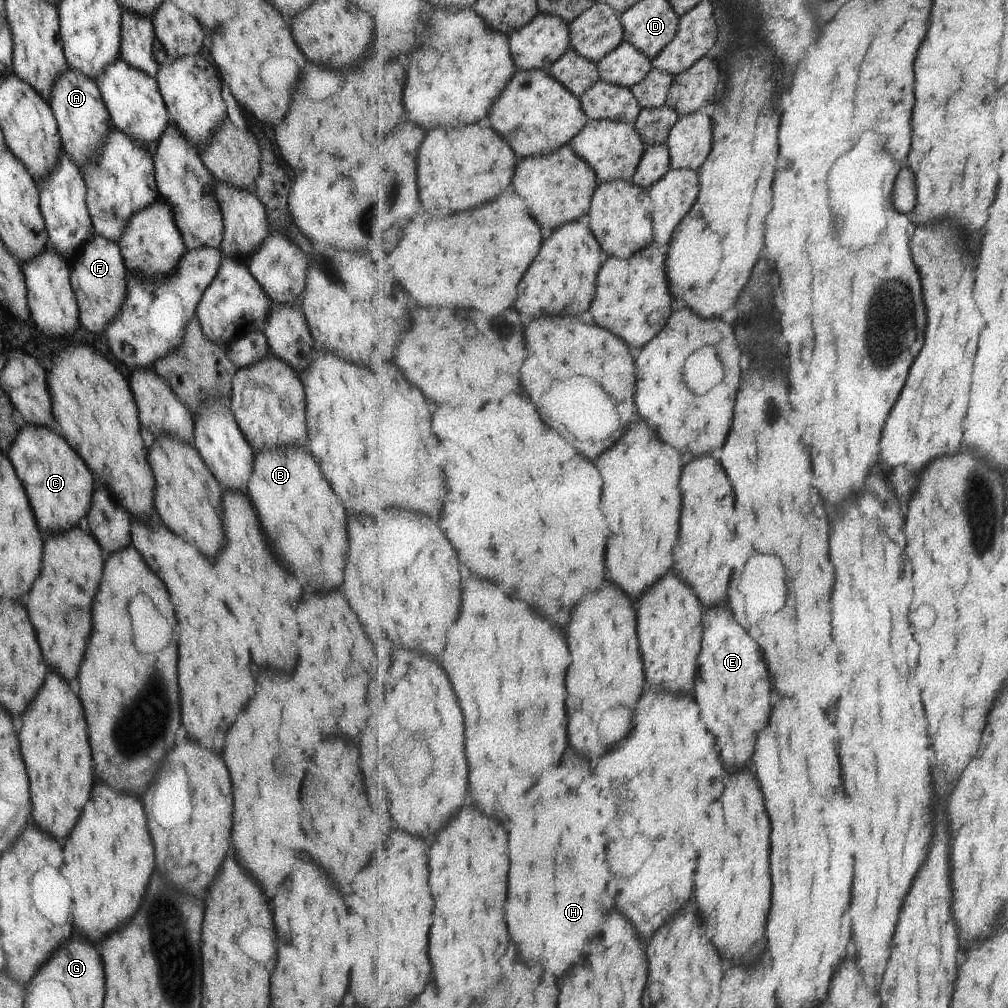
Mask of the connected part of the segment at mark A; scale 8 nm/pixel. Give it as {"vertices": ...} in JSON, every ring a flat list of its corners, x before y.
{"vertices":[[67,66,53,83,47,104,57,125,62,152,78,169,84,169,104,146,104,138,110,131,110,116,97,85,81,72]]}

